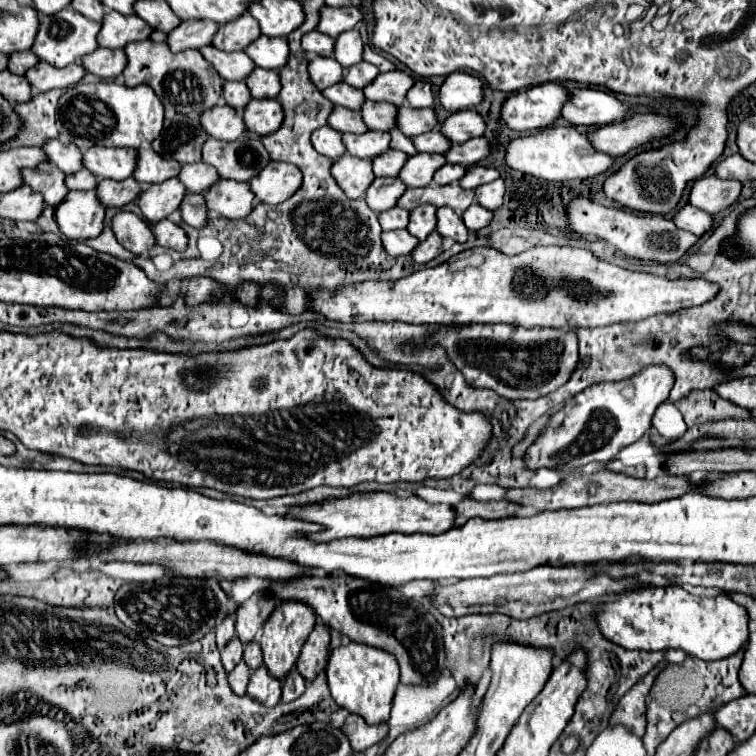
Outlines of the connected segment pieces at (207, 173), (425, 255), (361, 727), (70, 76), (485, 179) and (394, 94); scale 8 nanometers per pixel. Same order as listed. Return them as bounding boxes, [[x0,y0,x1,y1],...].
[[178,163,218,193],[412,231,442,265],[342,715,388,753],[24,61,84,93],[458,165,498,189],[362,71,414,105]]

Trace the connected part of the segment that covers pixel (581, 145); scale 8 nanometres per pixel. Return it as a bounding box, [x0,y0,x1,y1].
[506,125,614,181]

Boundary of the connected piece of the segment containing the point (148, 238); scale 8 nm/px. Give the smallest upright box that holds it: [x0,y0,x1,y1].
[112,211,154,255]

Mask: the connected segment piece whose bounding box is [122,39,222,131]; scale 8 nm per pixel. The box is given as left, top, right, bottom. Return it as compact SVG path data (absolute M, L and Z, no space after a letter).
M146 39L146 41L128 43L124 47L124 53L126 53L126 67L122 75L126 79L126 85L146 83L154 89L164 107L172 107L172 111L166 111L164 131L172 129L168 125L172 125L170 121L176 115L174 111L180 111L180 115L200 115L204 107L218 105L222 79L220 75L216 75L216 71L212 71L212 65L204 61L204 57L196 49L172 53L168 51L166 43L154 43Z

